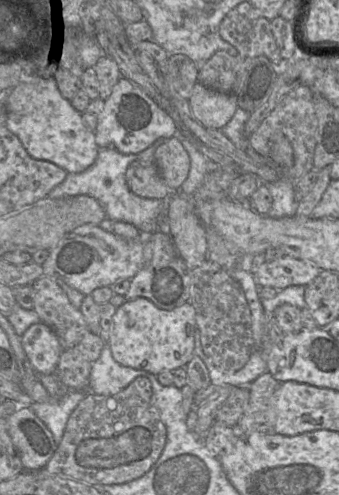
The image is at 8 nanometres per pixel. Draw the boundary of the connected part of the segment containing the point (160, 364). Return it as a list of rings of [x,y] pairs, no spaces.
[[[138,297],[116,308],[107,344],[119,364],[157,375],[187,365],[195,355],[196,332],[196,312],[190,303],[165,310],[147,298]]]

